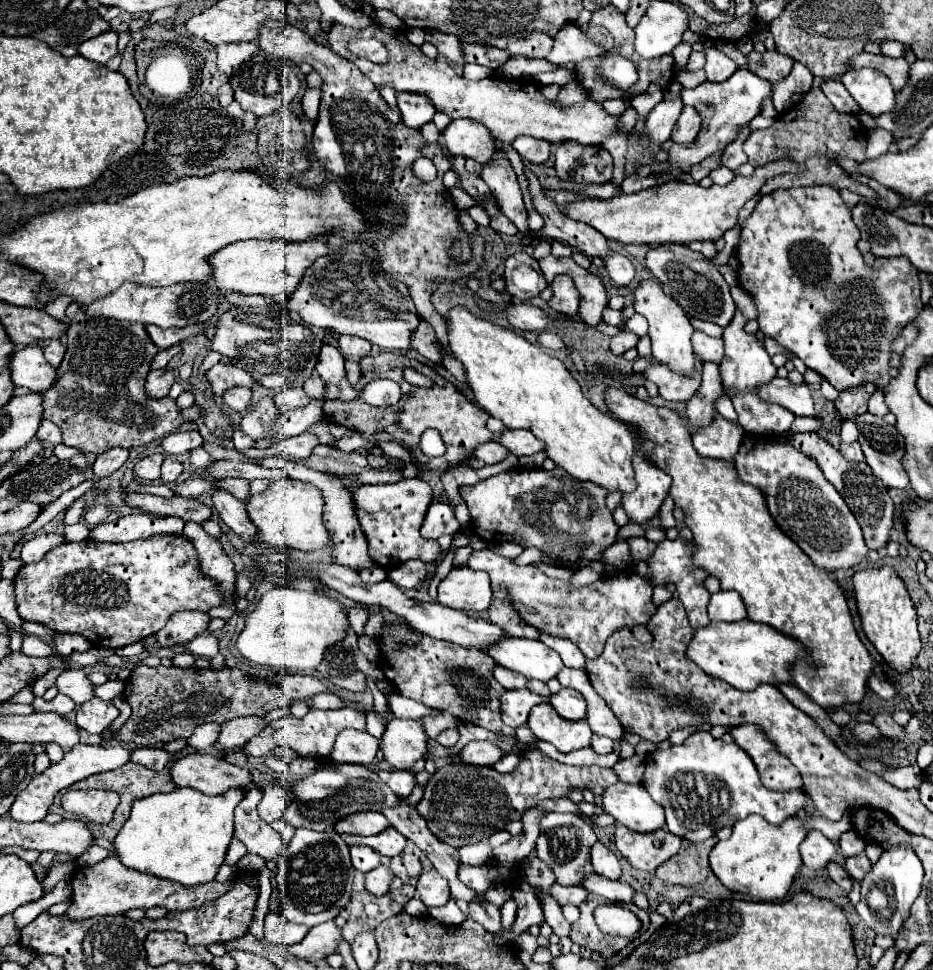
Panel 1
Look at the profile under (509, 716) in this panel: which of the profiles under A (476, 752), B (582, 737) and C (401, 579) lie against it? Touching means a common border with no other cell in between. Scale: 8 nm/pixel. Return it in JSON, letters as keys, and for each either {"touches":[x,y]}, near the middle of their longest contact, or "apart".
{"A":"apart","B":{"touches":[532,708]},"C":"apart"}

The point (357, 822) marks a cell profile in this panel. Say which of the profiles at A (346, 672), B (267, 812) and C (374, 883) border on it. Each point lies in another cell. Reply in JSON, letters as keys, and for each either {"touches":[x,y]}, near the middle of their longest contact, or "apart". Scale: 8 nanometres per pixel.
{"A":"apart","B":"apart","C":"apart"}

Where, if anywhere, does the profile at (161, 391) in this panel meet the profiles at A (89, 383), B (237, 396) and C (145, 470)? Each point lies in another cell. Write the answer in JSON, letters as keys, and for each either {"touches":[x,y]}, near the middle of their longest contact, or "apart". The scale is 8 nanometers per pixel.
{"A":{"touches":[145,391]},"B":"apart","C":"apart"}

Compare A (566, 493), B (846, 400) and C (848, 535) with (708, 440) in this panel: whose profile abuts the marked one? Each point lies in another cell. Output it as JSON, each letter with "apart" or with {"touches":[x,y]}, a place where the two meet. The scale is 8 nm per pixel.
{"A":"apart","B":"apart","C":{"touches":[740,448]}}

